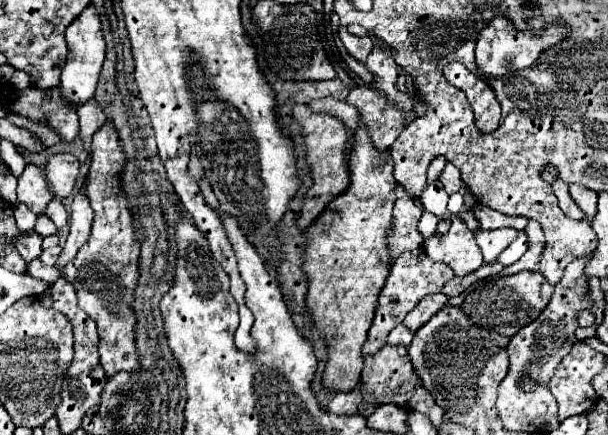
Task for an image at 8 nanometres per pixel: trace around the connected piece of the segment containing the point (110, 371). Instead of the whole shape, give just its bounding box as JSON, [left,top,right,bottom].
[27,121,139,379]

